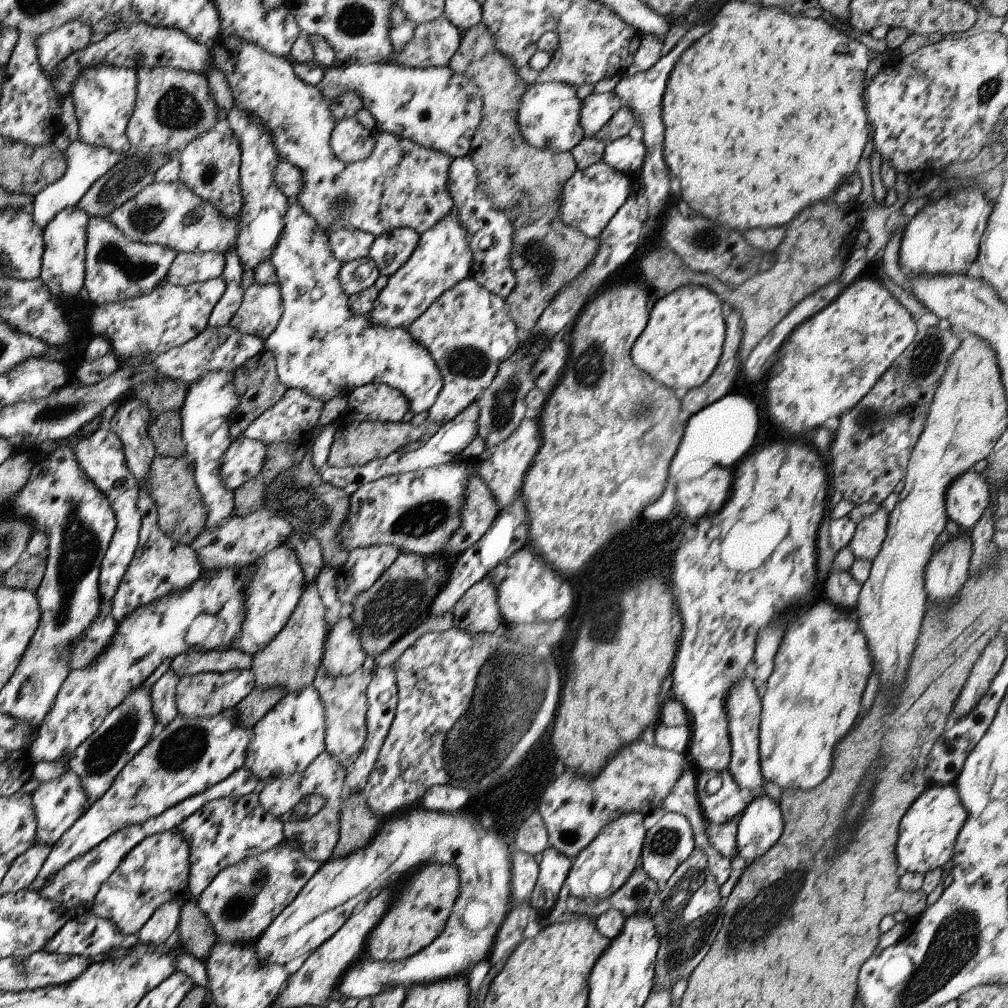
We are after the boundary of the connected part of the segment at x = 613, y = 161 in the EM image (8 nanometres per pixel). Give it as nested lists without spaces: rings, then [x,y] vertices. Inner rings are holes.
[[[626,135],[605,145],[602,161],[614,170],[631,176],[642,169],[645,154],[645,144]]]

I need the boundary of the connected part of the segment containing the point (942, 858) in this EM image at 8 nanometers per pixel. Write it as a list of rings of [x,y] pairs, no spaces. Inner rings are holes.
[[[930,784],[908,808],[900,822],[900,836],[896,846],[899,871],[924,875],[928,871],[942,869],[953,857],[958,833],[967,818],[968,813],[954,784]]]

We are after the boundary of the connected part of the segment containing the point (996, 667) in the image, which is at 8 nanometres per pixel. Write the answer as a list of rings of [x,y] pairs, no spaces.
[[[1005,630],[998,634],[996,640],[990,642],[986,652],[978,658],[978,662],[972,668],[972,674],[968,677],[964,688],[955,702],[952,712],[952,721],[959,721],[962,717],[970,714],[979,700],[988,692],[993,678],[1002,668],[1007,655],[1007,642],[1005,641]]]

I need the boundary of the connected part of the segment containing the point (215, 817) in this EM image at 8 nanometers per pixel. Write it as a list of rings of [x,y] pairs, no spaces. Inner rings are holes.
[[[260,788],[242,798],[226,797],[207,802],[200,811],[185,818],[176,828],[187,841],[190,854],[189,892],[197,898],[227,866],[286,842],[283,822],[267,813],[258,801]]]

